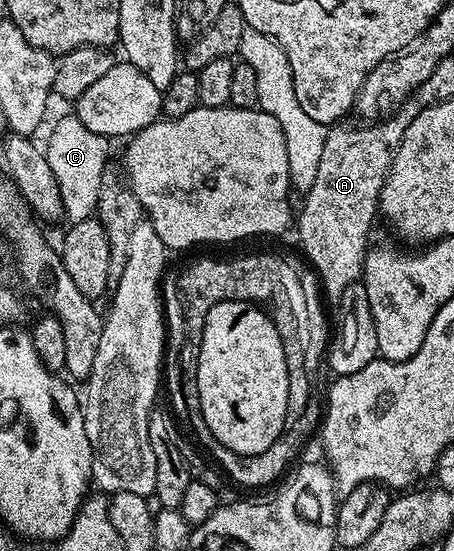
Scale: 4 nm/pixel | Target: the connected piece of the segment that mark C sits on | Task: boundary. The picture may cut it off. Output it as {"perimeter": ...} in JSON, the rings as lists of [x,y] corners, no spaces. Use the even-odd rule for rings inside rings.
{"perimeter":[[[75,115],[62,117],[52,128],[46,144],[44,156],[54,173],[59,188],[65,217],[71,223],[87,220],[96,209],[98,190],[107,169],[106,162],[110,154],[109,137],[94,134],[83,127]]]}

